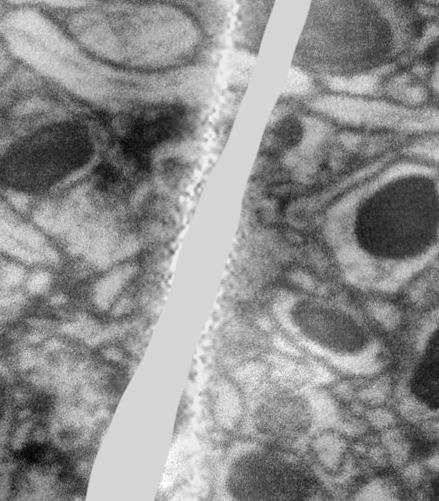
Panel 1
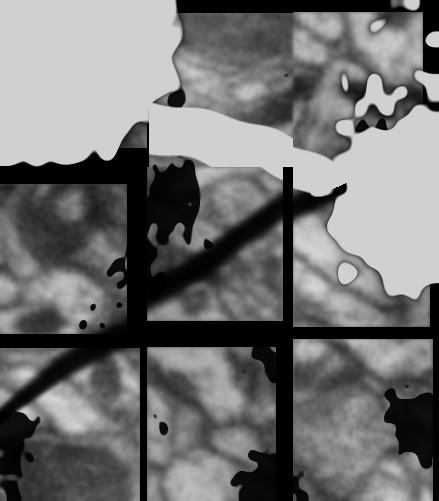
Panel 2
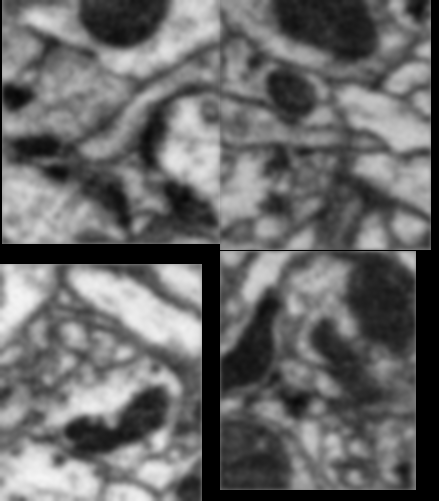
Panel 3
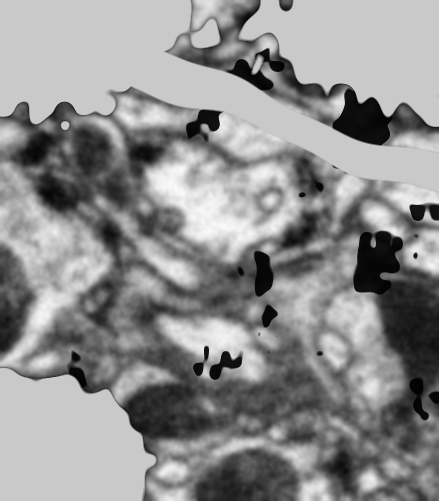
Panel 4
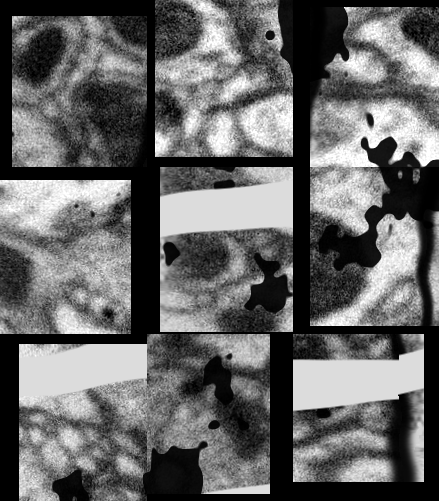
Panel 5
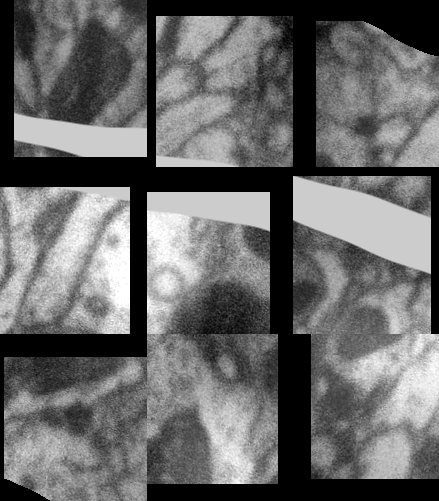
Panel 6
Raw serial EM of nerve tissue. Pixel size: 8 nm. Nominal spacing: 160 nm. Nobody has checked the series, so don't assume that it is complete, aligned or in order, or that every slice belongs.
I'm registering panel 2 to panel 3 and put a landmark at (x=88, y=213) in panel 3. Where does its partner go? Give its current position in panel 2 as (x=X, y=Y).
(x=322, y=286)

